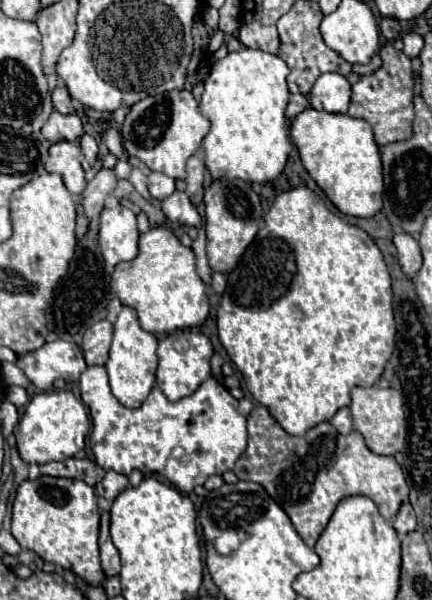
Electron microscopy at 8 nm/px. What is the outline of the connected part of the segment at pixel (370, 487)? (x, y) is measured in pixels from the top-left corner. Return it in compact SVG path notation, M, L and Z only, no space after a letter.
M256 406L248 418L248 448L238 458L234 466L234 474L238 480L252 480L266 488L266 492L282 506L282 510L290 516L296 532L302 536L308 548L314 548L316 540L320 538L322 530L326 528L336 504L346 496L368 496L380 510L380 514L386 520L392 520L398 514L398 508L408 498L410 486L406 484L404 472L400 464L394 460L394 456L378 456L368 450L364 444L364 438L360 432L350 432L348 436L342 436L330 426L328 422L322 422L314 428L310 428L304 436L290 436L282 430L282 426L274 420L270 410L266 406Z

